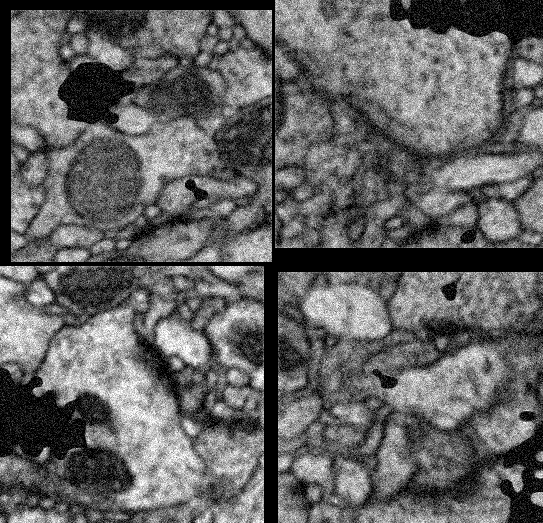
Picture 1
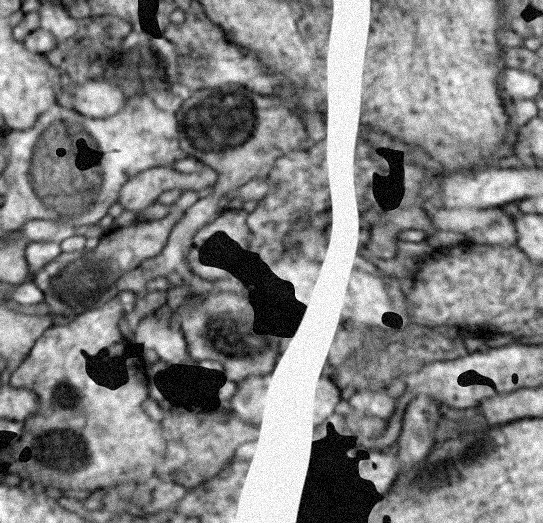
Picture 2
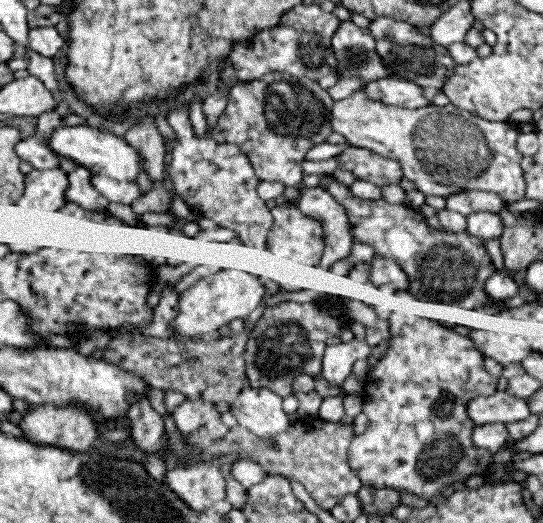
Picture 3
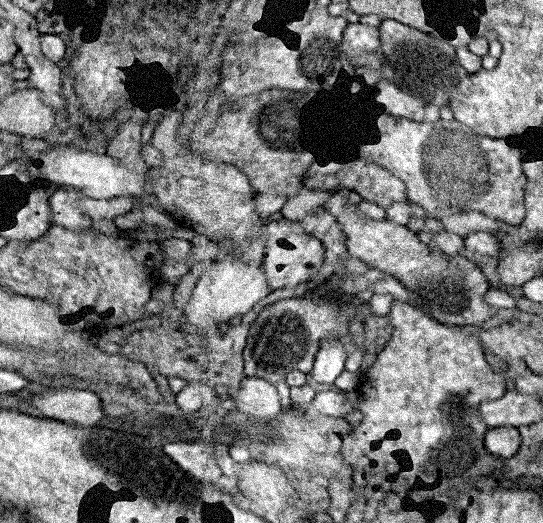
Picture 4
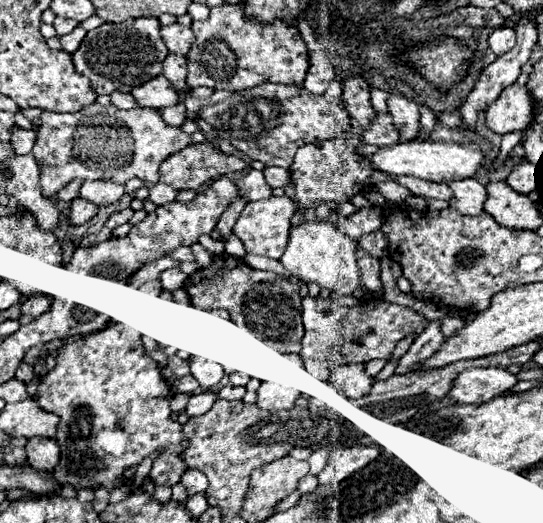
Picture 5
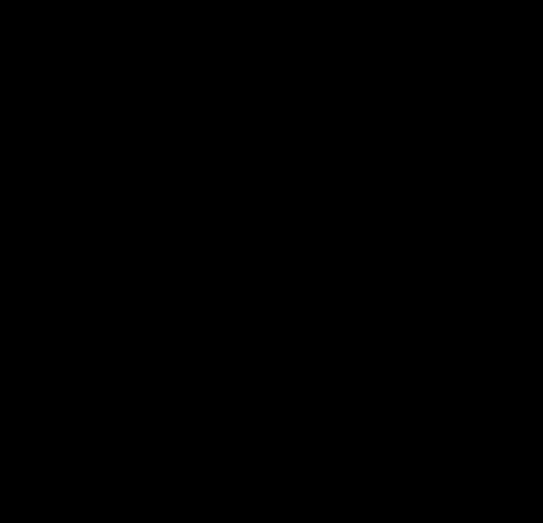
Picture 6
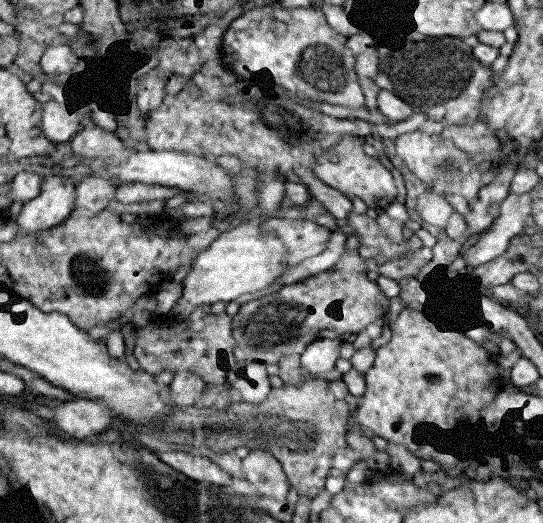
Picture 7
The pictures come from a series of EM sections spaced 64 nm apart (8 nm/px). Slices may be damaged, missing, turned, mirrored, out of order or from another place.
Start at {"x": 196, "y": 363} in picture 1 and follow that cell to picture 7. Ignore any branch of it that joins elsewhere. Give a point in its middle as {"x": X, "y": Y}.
{"x": 319, "y": 357}

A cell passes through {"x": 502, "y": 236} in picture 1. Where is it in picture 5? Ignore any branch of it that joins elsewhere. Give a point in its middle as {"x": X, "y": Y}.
{"x": 513, "y": 211}

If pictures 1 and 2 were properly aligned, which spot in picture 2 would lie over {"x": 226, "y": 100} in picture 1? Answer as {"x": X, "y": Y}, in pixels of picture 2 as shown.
{"x": 184, "y": 78}

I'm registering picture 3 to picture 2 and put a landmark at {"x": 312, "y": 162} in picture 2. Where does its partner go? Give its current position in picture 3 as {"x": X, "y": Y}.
{"x": 213, "y": 158}

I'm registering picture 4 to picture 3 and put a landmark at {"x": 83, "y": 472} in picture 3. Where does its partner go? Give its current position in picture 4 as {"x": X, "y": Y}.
{"x": 81, "y": 442}

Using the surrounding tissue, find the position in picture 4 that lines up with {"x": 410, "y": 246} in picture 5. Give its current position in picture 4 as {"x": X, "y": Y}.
{"x": 140, "y": 270}

